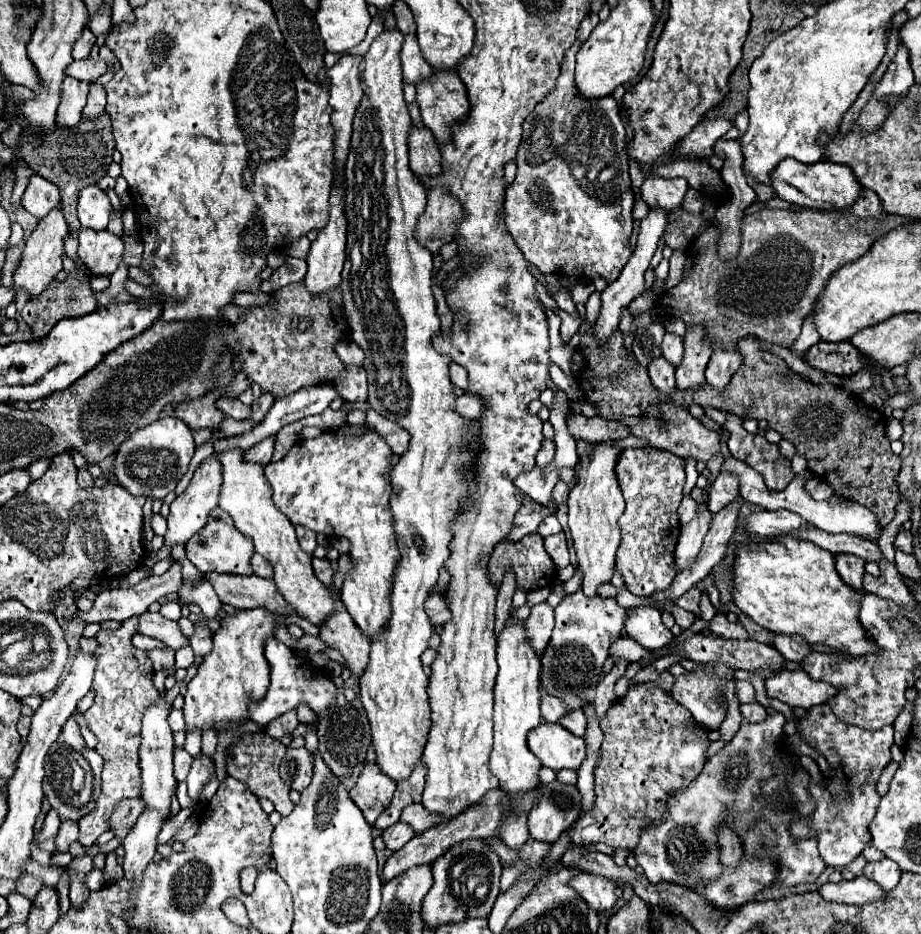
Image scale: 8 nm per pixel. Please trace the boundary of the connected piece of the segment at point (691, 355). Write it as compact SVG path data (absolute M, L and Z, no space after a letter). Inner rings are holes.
M688 326L684 338L684 360L676 370L676 388L700 388L704 384L704 370L710 360L710 344L704 340L702 326Z

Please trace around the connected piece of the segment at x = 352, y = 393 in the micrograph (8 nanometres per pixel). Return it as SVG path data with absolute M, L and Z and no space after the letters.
M346 366L346 376L336 384L336 390L348 402L366 402L366 372L358 366Z

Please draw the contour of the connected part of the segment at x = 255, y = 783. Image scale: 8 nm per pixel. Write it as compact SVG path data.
M254 732L254 734L246 734L232 750L226 752L228 758L228 774L240 782L244 782L258 798L268 798L274 802L276 812L280 816L288 816L294 808L294 804L290 802L290 786L282 782L282 778L278 776L278 766L282 762L286 754L286 746L280 744L280 740L270 738L266 732Z

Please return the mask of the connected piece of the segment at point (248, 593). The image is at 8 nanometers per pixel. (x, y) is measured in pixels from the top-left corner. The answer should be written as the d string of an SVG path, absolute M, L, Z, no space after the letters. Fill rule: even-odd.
M210 572L204 578L214 586L222 604L230 604L238 610L264 606L280 614L294 614L292 606L288 606L284 598L278 594L274 580L266 580L256 574L236 576L236 574L218 574L218 572Z

